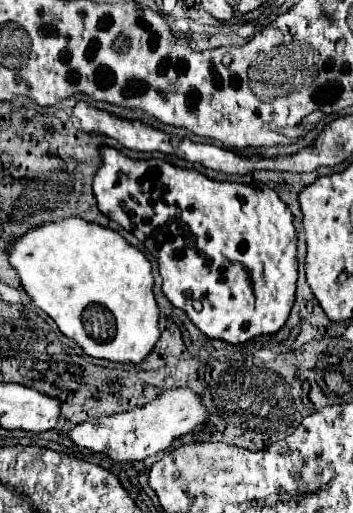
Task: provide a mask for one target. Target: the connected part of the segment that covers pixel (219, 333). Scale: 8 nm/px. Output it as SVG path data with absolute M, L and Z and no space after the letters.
M102 148L104 164L94 176L94 196L98 200L98 208L108 214L116 224L120 224L124 230L134 234L158 260L160 274L164 278L164 294L166 298L180 310L184 310L190 320L210 338L218 338L228 344L244 344L256 336L270 336L276 334L288 320L292 304L294 304L294 292L296 292L296 278L298 278L298 258L296 258L296 228L294 228L294 216L290 208L278 198L278 194L266 186L266 184L230 184L230 182L216 182L206 178L204 174L196 170L186 170L172 166L166 160L132 160L124 154L120 154L114 148Z

